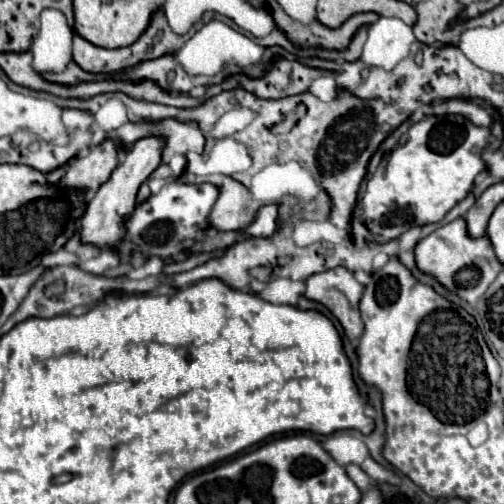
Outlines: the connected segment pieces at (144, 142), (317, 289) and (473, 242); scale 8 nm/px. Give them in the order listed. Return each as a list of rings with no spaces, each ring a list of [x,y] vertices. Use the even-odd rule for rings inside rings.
[[[146,136],[140,138],[138,142],[134,142],[124,154],[120,164],[114,168],[112,176],[108,182],[104,182],[98,192],[94,194],[94,198],[88,202],[86,208],[86,216],[82,218],[82,242],[90,242],[98,248],[112,248],[120,242],[120,238],[124,236],[124,228],[122,228],[122,220],[136,208],[136,192],[140,188],[140,184],[160,166],[162,162],[162,150],[164,150],[164,138],[160,136]]]
[[[336,266],[326,272],[312,274],[306,280],[306,298],[322,302],[342,324],[348,338],[360,338],[364,324],[358,312],[362,286],[350,270]]]
[[[462,216],[450,224],[440,226],[430,236],[420,240],[416,246],[416,262],[422,272],[432,274],[442,286],[456,292],[472,306],[484,296],[488,286],[502,270],[502,262],[496,258],[490,238],[486,234],[480,238],[472,238],[466,230],[466,220]]]

